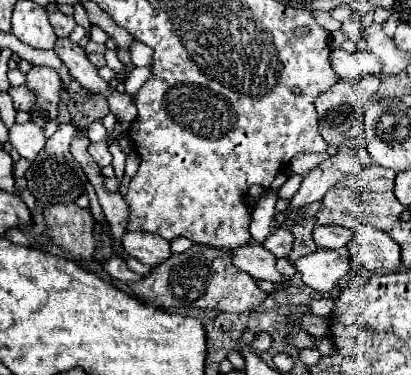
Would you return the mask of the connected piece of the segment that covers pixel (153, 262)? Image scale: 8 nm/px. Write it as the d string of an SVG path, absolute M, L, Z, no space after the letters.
M126 232L122 244L130 256L148 266L158 266L170 256L170 242L150 232Z

